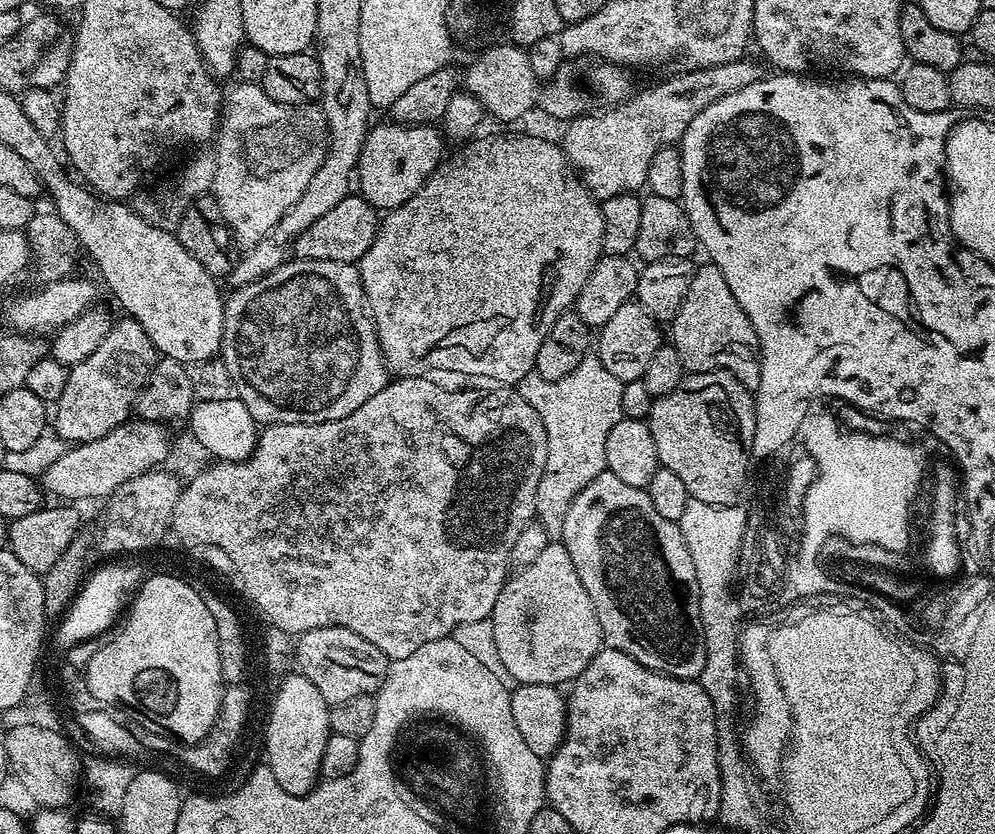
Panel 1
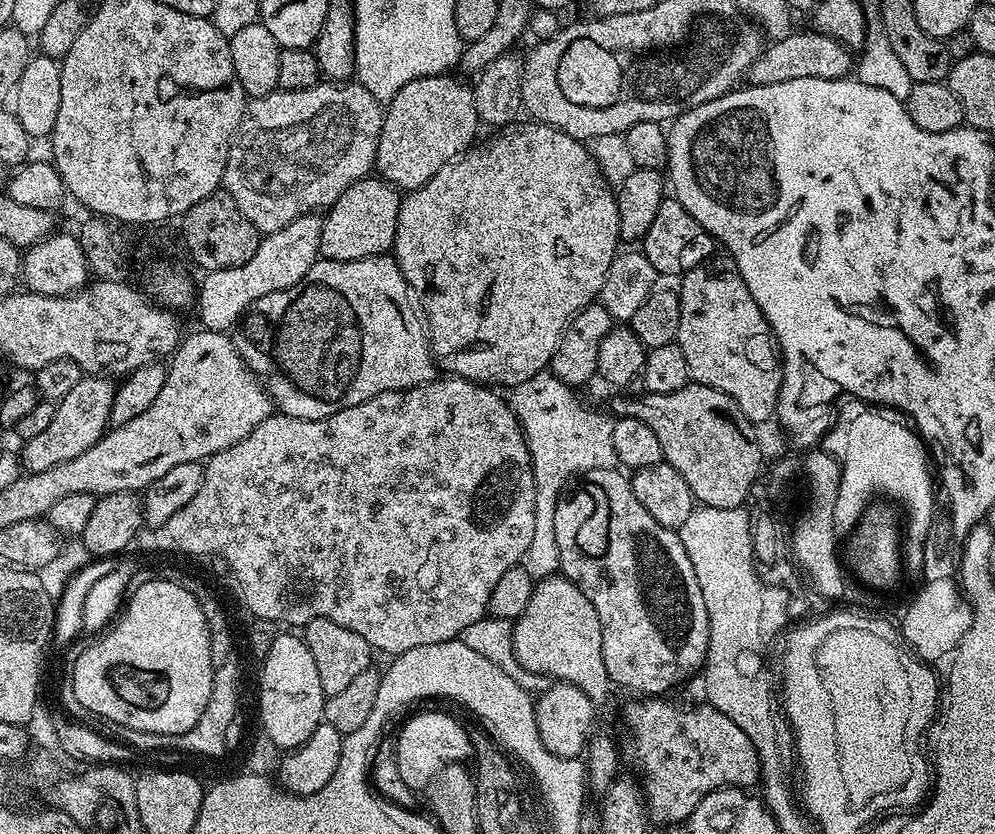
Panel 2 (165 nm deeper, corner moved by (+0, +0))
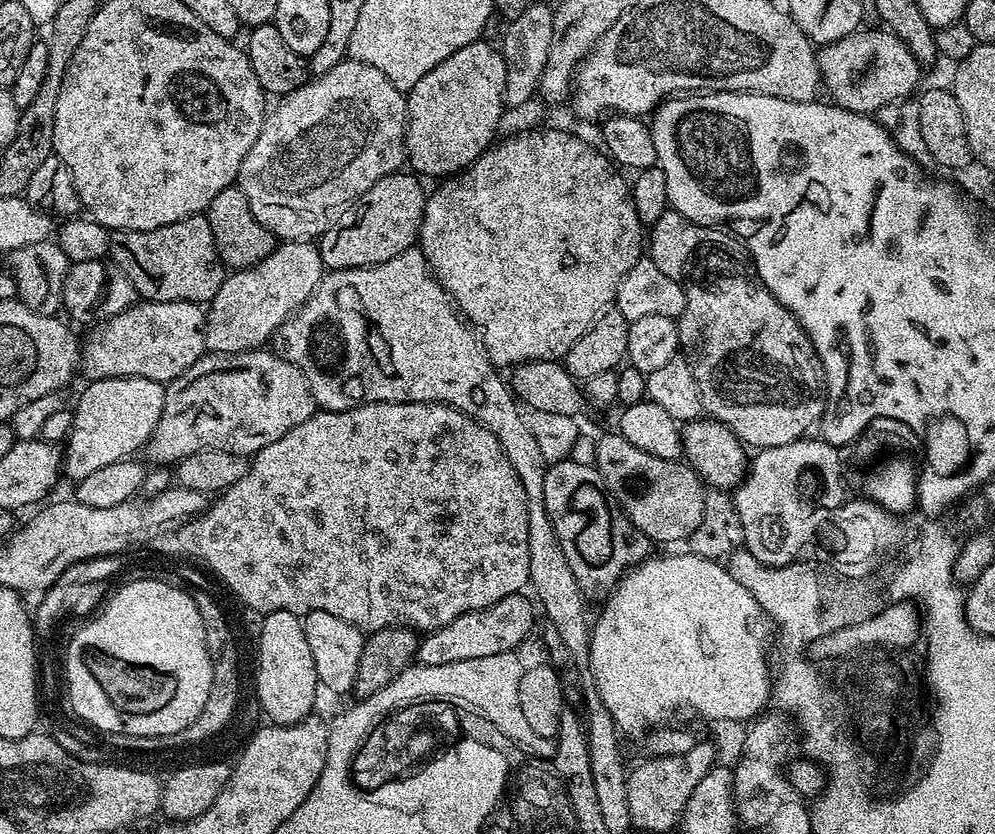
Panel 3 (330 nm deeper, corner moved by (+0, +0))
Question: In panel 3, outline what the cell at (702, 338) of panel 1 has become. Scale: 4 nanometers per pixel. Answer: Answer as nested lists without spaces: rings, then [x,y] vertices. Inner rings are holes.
[[[708,256],[698,264],[691,269],[690,279],[684,284],[686,306],[678,323],[680,347],[690,362],[690,370],[694,370],[703,411],[724,424],[741,444],[752,450],[786,446],[811,433],[808,431],[819,425],[826,407],[824,364],[816,353],[817,345],[810,342],[794,314],[751,271],[743,272],[728,256]]]

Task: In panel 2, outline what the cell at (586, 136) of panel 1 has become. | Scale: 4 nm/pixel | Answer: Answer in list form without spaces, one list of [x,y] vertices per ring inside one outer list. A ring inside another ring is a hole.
[[[793,30],[781,40],[773,40],[761,52],[754,66],[748,71],[747,79],[752,84],[773,84],[790,82],[790,78],[845,79],[853,71],[854,56],[845,44],[815,30],[800,32]]]

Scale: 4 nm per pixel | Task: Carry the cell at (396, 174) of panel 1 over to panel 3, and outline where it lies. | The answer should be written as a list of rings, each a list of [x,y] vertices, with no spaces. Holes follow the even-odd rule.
[[[481,38],[462,46],[446,62],[438,62],[406,94],[408,125],[404,135],[406,164],[421,177],[448,178],[472,165],[492,147],[500,128],[500,115],[506,111],[504,86],[506,64],[499,47]]]

